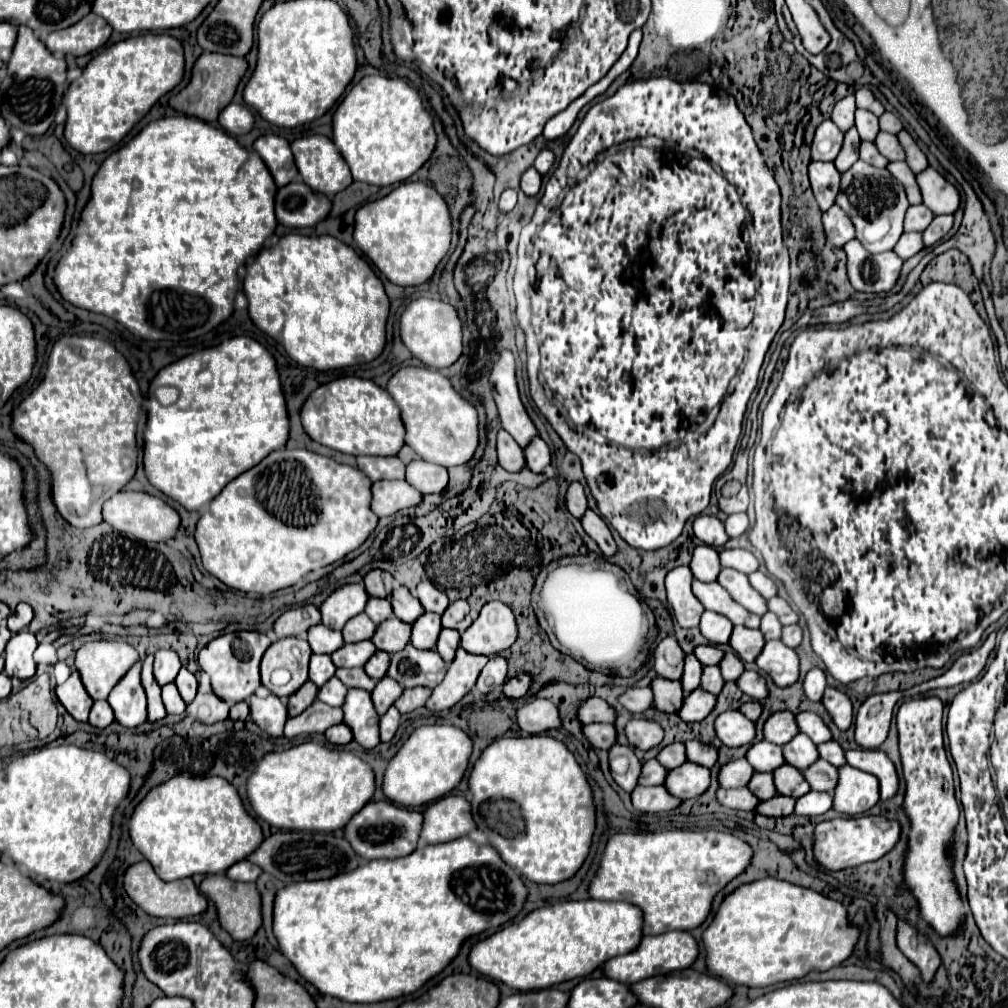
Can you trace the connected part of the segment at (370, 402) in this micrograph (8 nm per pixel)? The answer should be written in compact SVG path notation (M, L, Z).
M360 377L332 379L304 401L300 421L308 437L324 447L350 455L396 455L404 445L404 425L392 397L376 383Z

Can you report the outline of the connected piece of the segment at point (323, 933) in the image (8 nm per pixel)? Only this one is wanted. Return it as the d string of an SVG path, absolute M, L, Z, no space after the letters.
M460 837L460 839L448 841L448 843L420 845L420 849L414 849L406 857L366 861L360 865L360 869L354 869L352 873L338 873L336 877L330 877L324 881L304 881L304 883L296 883L296 885L286 885L286 887L278 889L276 897L274 897L272 931L278 941L280 953L296 967L300 977L304 977L308 983L312 983L320 993L332 995L336 999L350 1001L350 1003L376 1003L376 1001L384 1001L384 999L392 999L392 997L400 997L400 995L418 991L430 977L440 973L454 959L454 955L458 953L458 949L466 937L478 935L490 927L498 927L498 925L510 921L512 917L516 917L522 909L522 903L526 901L526 895L528 895L528 891L526 891L520 875L512 867L508 867L490 845L476 845L468 837Z

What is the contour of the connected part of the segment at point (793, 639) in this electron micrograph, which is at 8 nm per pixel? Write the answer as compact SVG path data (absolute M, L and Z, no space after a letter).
M788 625L788 627L782 629L780 641L784 641L784 645L796 647L800 643L800 639L802 639L802 629L798 625Z

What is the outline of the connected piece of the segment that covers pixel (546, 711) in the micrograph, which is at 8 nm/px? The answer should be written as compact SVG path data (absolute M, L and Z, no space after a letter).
M534 697L530 703L516 711L516 725L526 733L536 735L546 729L560 727L560 715L550 701Z

